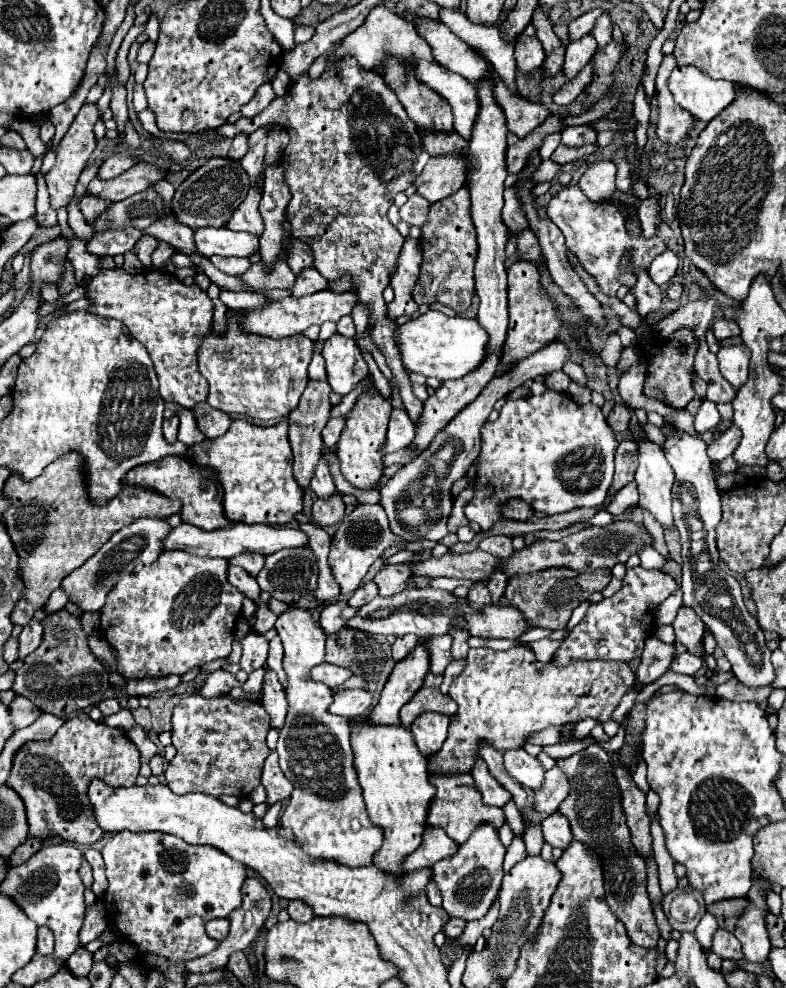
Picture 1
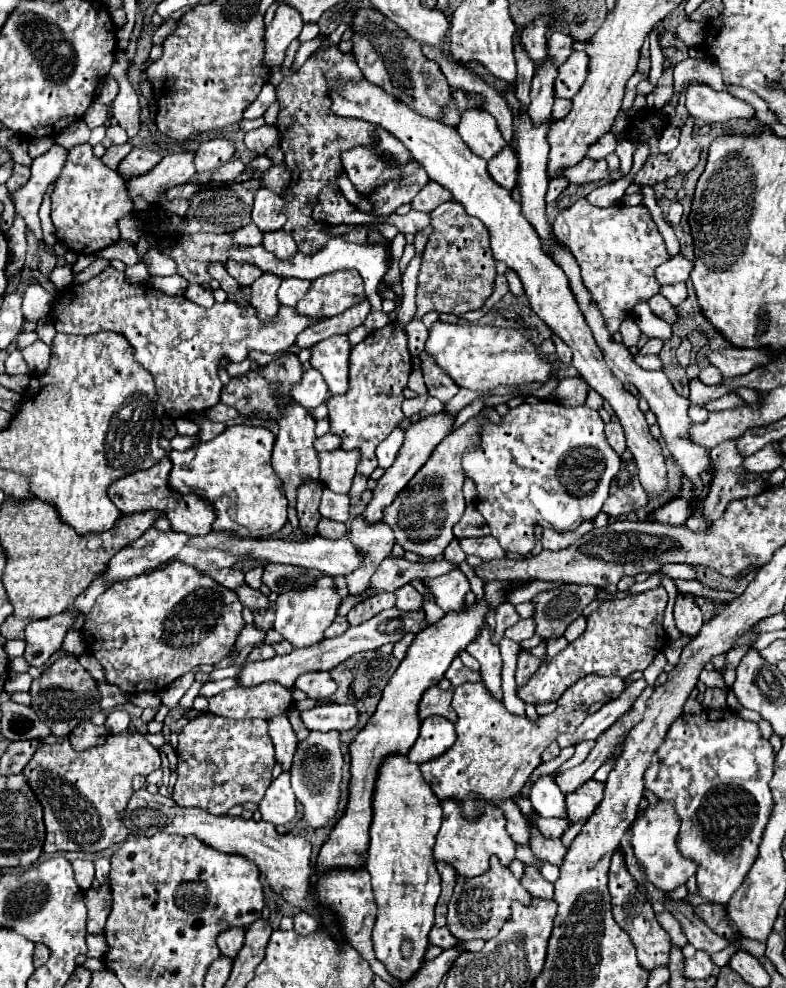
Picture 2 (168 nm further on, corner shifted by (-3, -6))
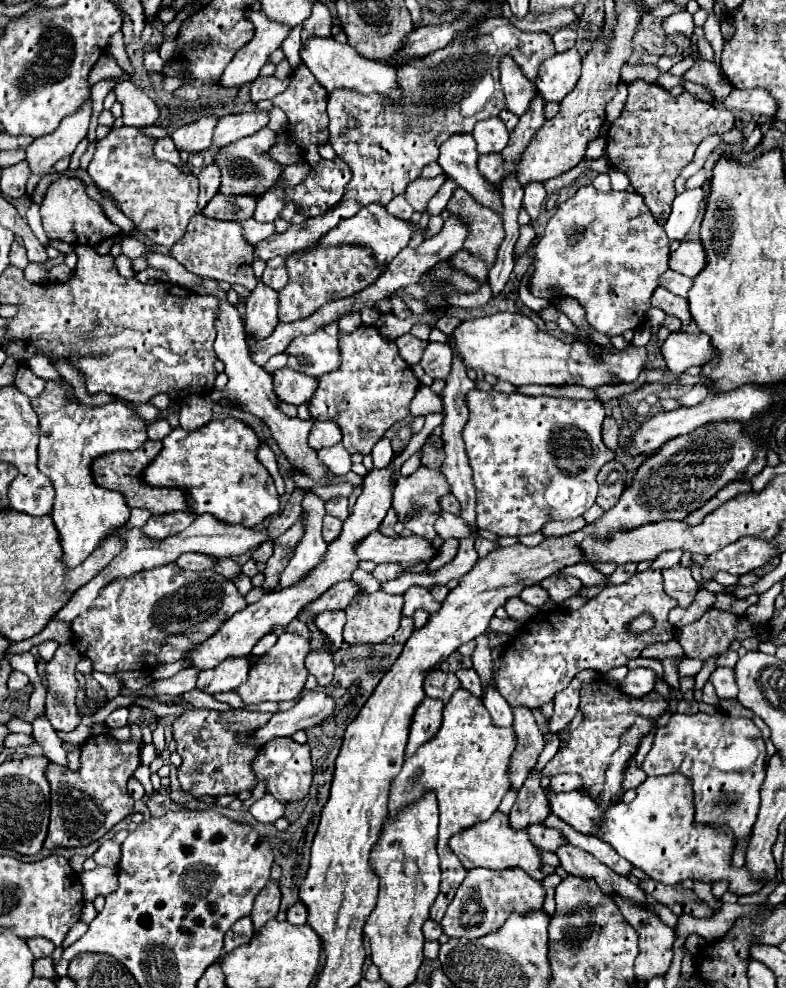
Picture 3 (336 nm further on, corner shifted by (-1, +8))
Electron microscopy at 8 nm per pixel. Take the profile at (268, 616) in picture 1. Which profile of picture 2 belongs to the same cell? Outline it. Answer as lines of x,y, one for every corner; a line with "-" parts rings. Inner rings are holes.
242,584
242,586
238,586
238,590
234,590
234,592
238,594
240,602
242,602
244,606
248,606
252,612
260,612
260,610
266,610
266,608
268,608
268,598
266,598
260,590
254,590
254,588

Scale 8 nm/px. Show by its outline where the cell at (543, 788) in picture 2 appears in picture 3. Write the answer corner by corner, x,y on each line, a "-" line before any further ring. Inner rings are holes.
684,774
668,776
648,776
638,788
636,798
630,804
618,802
606,814
602,814
596,804
582,796
582,792
552,792
544,788
550,802
552,814
556,814
566,824
574,826
582,834
594,834
596,838
612,844
612,848
632,862
636,868
644,870
652,880
662,884
676,884
680,880
728,880
732,892
754,894
760,888
750,882
746,868
732,868
732,832
716,832
714,828
700,828
692,824
694,802
692,784
-
596,822
604,822
598,826

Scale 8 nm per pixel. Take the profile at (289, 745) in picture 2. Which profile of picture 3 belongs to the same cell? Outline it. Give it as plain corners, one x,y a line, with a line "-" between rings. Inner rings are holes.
272,738
262,748
262,758
254,760
254,772
258,780
268,782
268,792
272,792
282,802
294,802
308,794
312,782
312,762
310,762
310,746
298,744
292,738

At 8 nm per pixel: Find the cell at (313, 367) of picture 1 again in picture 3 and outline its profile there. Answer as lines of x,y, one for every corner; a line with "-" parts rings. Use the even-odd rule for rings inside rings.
280,368
276,370
274,376
274,388
278,400
298,406
314,396
318,388
318,380
314,376
306,376
304,372
296,372
292,368

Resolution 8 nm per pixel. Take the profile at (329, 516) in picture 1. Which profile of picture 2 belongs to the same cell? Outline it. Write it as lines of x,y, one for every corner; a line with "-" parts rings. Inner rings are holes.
322,518
320,524
318,524
318,534
322,538
330,538
330,540
344,538
346,536
346,526
342,522
332,522
328,518

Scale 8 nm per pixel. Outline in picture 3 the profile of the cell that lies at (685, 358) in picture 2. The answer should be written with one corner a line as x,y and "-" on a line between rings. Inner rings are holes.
658,286
652,294
652,304
662,308
666,314
672,314
676,318
682,320
682,330
692,322
692,316
690,316
690,310
688,310
688,300
686,298
680,298
672,292
668,292
666,288

